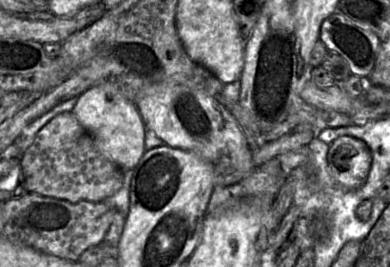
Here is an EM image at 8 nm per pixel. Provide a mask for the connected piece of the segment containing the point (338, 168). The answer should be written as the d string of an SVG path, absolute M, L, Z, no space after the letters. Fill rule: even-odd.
M342 136L330 143L328 164L334 179L343 189L355 190L368 177L372 164L371 151L364 141Z

